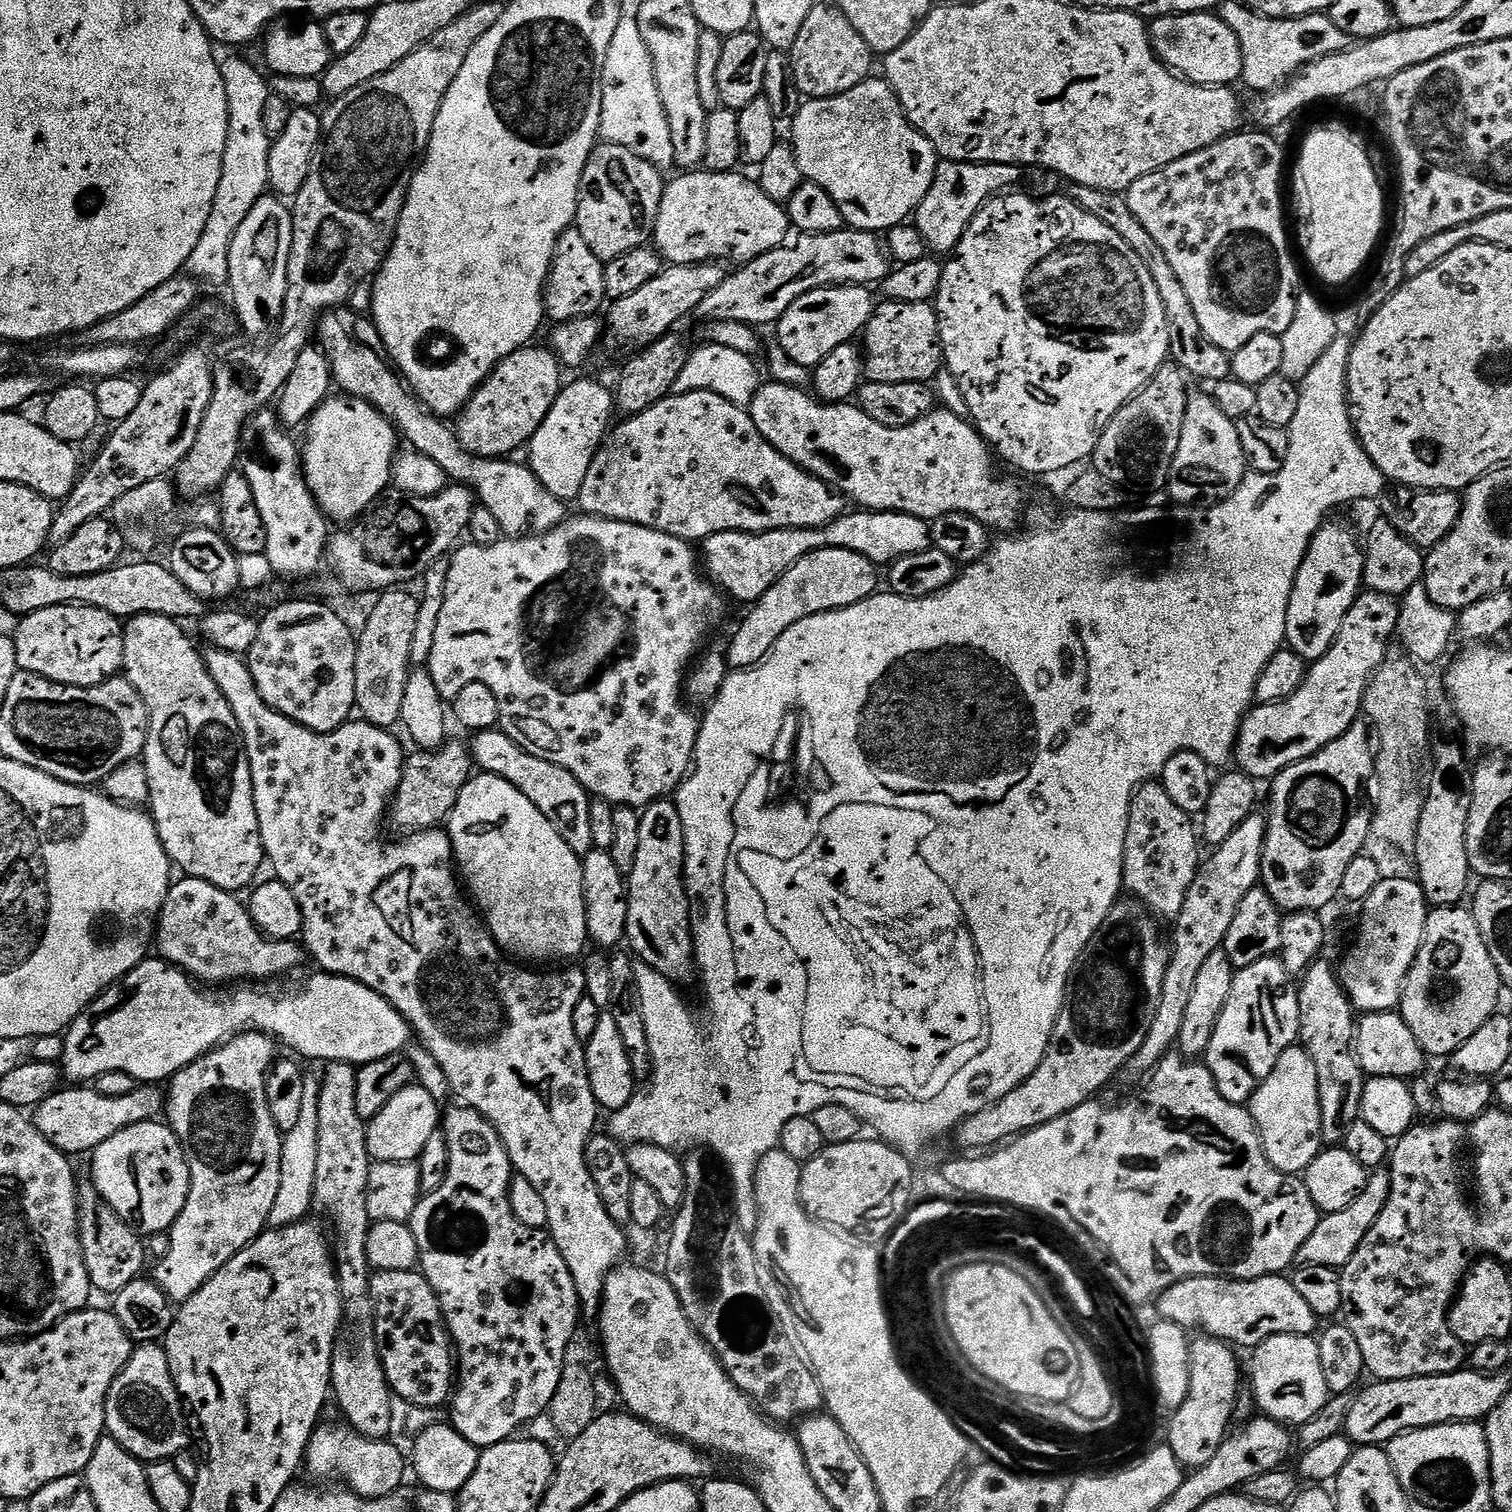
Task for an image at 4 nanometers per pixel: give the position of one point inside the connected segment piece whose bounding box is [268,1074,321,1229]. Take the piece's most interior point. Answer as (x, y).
(296, 1193)

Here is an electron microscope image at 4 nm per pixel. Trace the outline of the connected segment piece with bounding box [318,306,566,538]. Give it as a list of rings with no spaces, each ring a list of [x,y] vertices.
[[[344,306],[329,310],[318,321],[318,344],[328,355],[335,387],[345,388],[349,397],[375,404],[396,425],[399,435],[412,443],[409,444],[411,451],[434,458],[449,481],[472,489],[477,501],[494,514],[505,537],[519,538],[557,528],[566,518],[565,501],[552,494],[527,463],[515,464],[512,458],[471,456],[462,442],[458,442],[455,431],[449,425],[447,428],[441,417],[421,404],[405,377],[390,366],[389,357],[379,347],[371,348],[366,341],[356,337],[356,316],[348,310]]]

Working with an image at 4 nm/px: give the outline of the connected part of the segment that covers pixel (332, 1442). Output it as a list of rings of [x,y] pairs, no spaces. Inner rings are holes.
[[[321,1423],[312,1433],[306,1453],[306,1472],[317,1476],[320,1482],[343,1482],[358,1496],[381,1500],[383,1496],[399,1493],[404,1480],[404,1456],[400,1448],[388,1440],[367,1440],[354,1428],[335,1428]]]

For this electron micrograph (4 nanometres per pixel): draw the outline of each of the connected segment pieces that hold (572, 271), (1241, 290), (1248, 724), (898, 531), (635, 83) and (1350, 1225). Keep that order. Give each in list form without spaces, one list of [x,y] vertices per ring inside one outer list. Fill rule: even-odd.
[[[575,226],[567,228],[558,242],[548,282],[544,285],[544,311],[547,319],[564,324],[583,316],[596,316],[599,308],[603,309],[608,300],[604,265],[605,261],[600,260],[594,250],[590,250],[590,245],[586,243],[586,238],[582,238],[579,230]]]
[[[1241,130],[1227,136],[1224,140],[1214,142],[1214,146],[1206,146],[1194,154],[1186,154],[1182,158],[1178,158],[1178,162],[1170,162],[1170,166],[1166,166],[1154,174],[1146,174],[1142,178],[1138,178],[1138,182],[1131,184],[1126,193],[1130,210],[1142,222],[1147,233],[1158,242],[1158,245],[1162,246],[1162,251],[1166,254],[1171,269],[1177,274],[1179,282],[1186,290],[1186,296],[1190,298],[1190,305],[1194,308],[1194,315],[1198,318],[1198,325],[1201,326],[1200,335],[1229,354],[1237,352],[1239,348],[1246,346],[1246,342],[1250,342],[1250,338],[1263,332],[1281,337],[1286,330],[1290,330],[1290,322],[1294,322],[1296,298],[1302,288],[1300,272],[1296,269],[1296,260],[1292,257],[1291,250],[1288,249],[1288,232],[1284,229],[1284,200],[1280,197],[1280,179],[1283,176],[1285,179],[1286,176],[1284,152],[1280,149],[1279,142],[1272,137],[1275,135],[1264,130],[1252,131],[1256,132]]]
[[[1361,591],[1340,623],[1332,649],[1305,671],[1298,691],[1282,702],[1257,703],[1245,715],[1240,723],[1240,733],[1236,735],[1235,767],[1257,782],[1268,782],[1291,764],[1310,758],[1346,734],[1361,715],[1364,691],[1368,689],[1372,675],[1389,655],[1388,643],[1396,636],[1399,617],[1400,605],[1393,597]]]
[[[848,510],[834,522],[821,528],[779,528],[765,532],[719,532],[708,536],[702,541],[702,568],[707,579],[715,584],[721,592],[727,594],[733,601],[741,600],[745,606],[752,606],[795,563],[814,551],[823,548],[841,548],[854,551],[855,554],[864,555],[877,566],[890,566],[895,560],[906,558],[910,554],[922,554],[932,547],[932,529],[929,521],[911,516],[905,512],[869,512],[867,510]]]
[[[621,15],[614,38],[610,42],[610,50],[606,50],[606,62],[602,66],[602,114],[600,115],[599,139],[605,144],[626,146],[638,158],[646,158],[648,162],[661,170],[675,165],[674,146],[670,142],[670,126],[666,122],[666,110],[662,110],[662,98],[658,98],[658,82],[654,82],[654,62],[650,58],[650,50],[646,50],[646,41],[642,38],[642,30],[638,26],[635,15]]]
[[[1373,1171],[1369,1175],[1366,1186],[1358,1194],[1358,1198],[1354,1198],[1354,1202],[1350,1202],[1346,1210],[1321,1215],[1314,1234],[1310,1234],[1310,1238],[1306,1238],[1306,1242],[1300,1248],[1299,1263],[1330,1266],[1337,1270],[1343,1268],[1346,1262],[1350,1262],[1354,1250],[1358,1250],[1358,1246],[1366,1238],[1370,1226],[1374,1226],[1378,1214],[1382,1214],[1389,1194],[1390,1178],[1387,1171]]]

